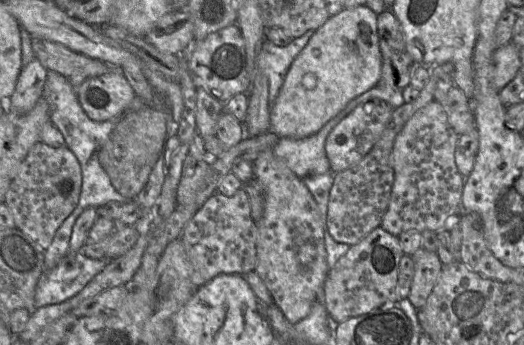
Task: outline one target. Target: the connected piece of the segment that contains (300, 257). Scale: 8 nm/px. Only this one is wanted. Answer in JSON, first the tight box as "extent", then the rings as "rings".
{"extent":[253,149,329,324],"rings":[[[273,149],[261,152],[253,161],[254,178],[264,192],[264,211],[257,226],[257,260],[254,271],[260,276],[270,291],[274,304],[282,311],[286,319],[296,324],[306,318],[320,294],[329,271],[327,252],[324,242],[324,228],[318,205],[303,180],[295,175],[288,166],[280,161]]]}

